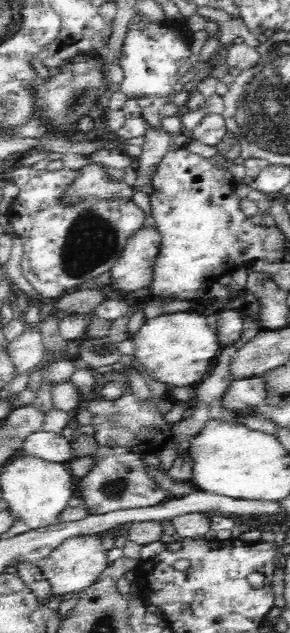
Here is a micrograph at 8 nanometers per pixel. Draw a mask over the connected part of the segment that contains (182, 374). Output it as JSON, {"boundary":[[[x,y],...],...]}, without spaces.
{"boundary":[[[193,308],[188,311],[148,319],[131,335],[131,341],[134,347],[133,355],[143,363],[143,367],[145,367],[149,376],[158,382],[175,385],[175,387],[198,385],[208,375],[220,352],[217,338],[215,338],[215,331],[207,324],[205,315],[193,311]]]}

